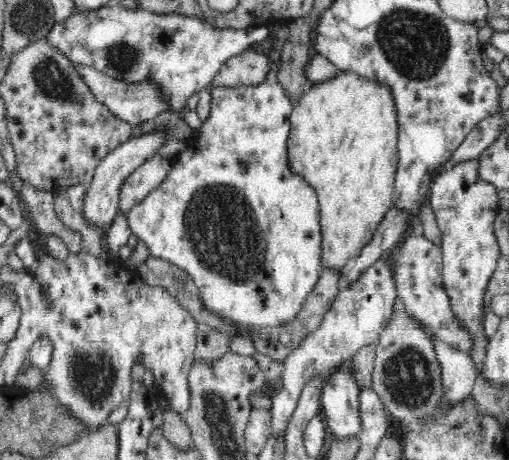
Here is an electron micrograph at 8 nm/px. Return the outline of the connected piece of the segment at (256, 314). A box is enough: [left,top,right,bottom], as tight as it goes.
[127,71,323,327]

